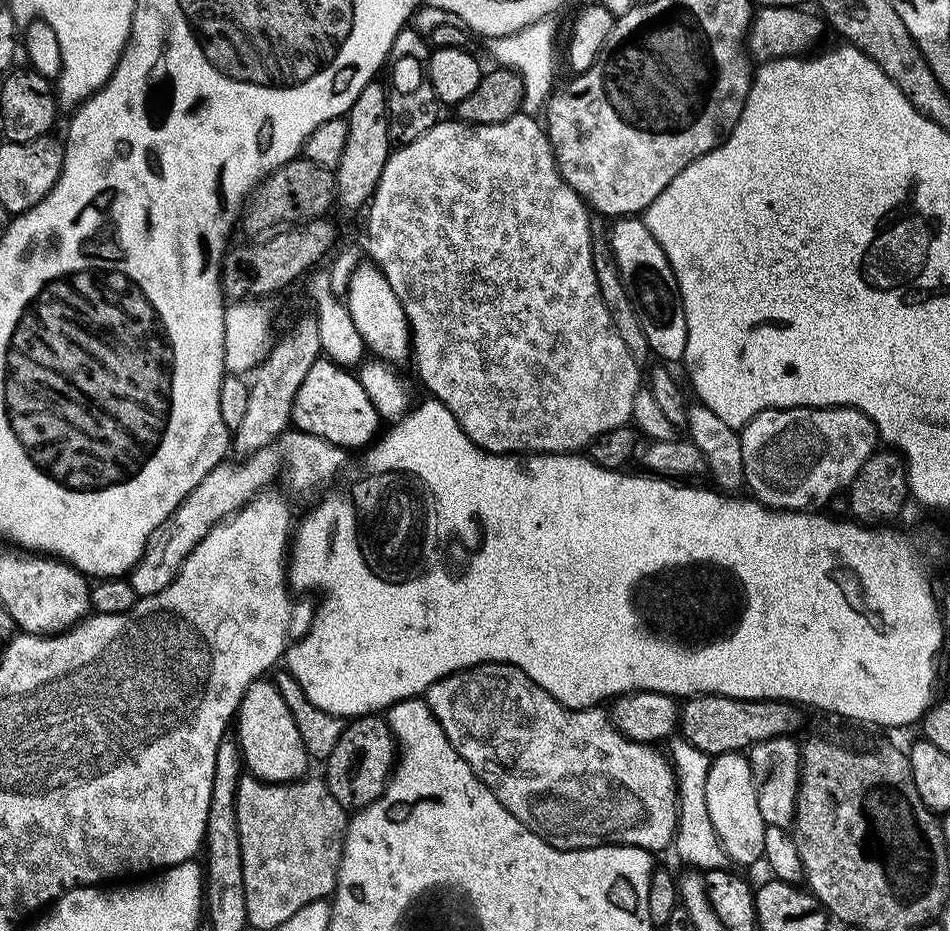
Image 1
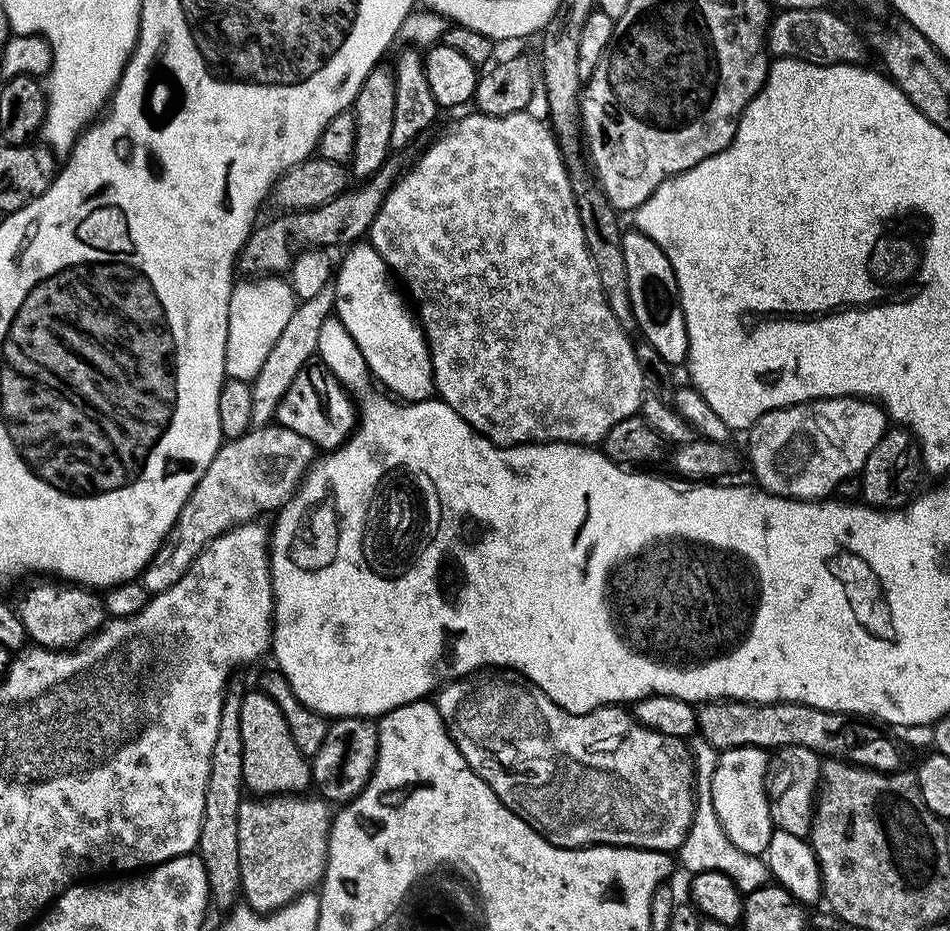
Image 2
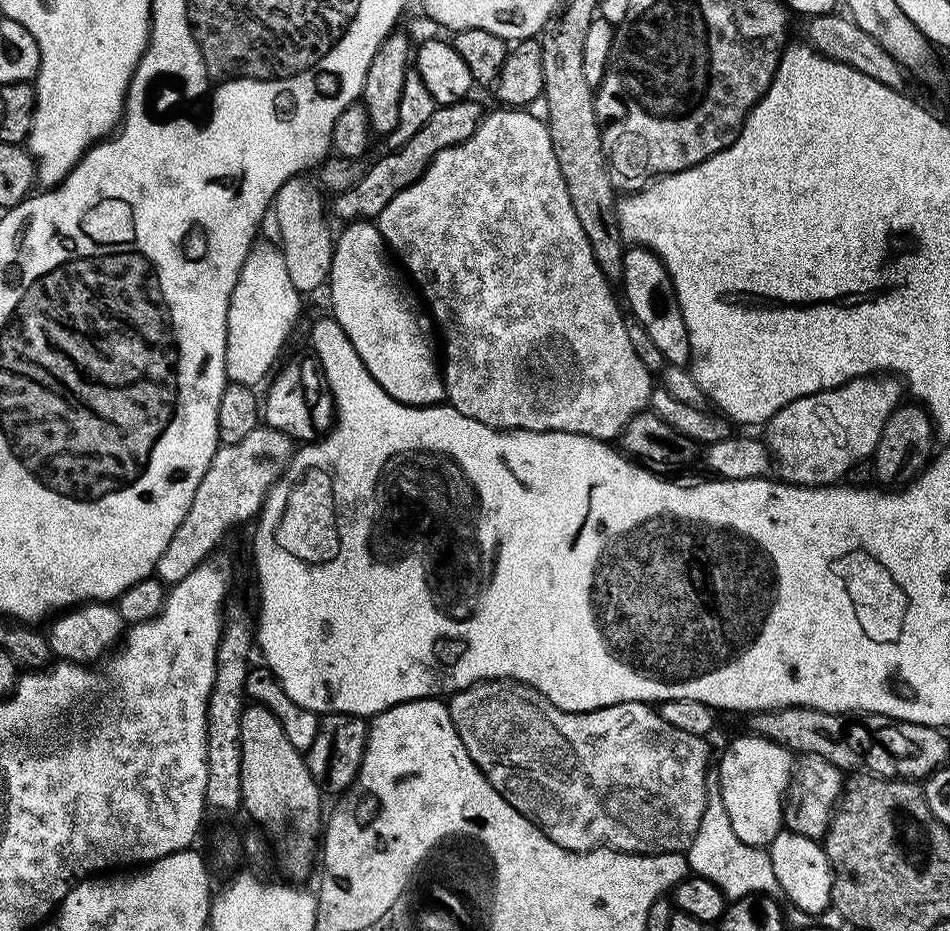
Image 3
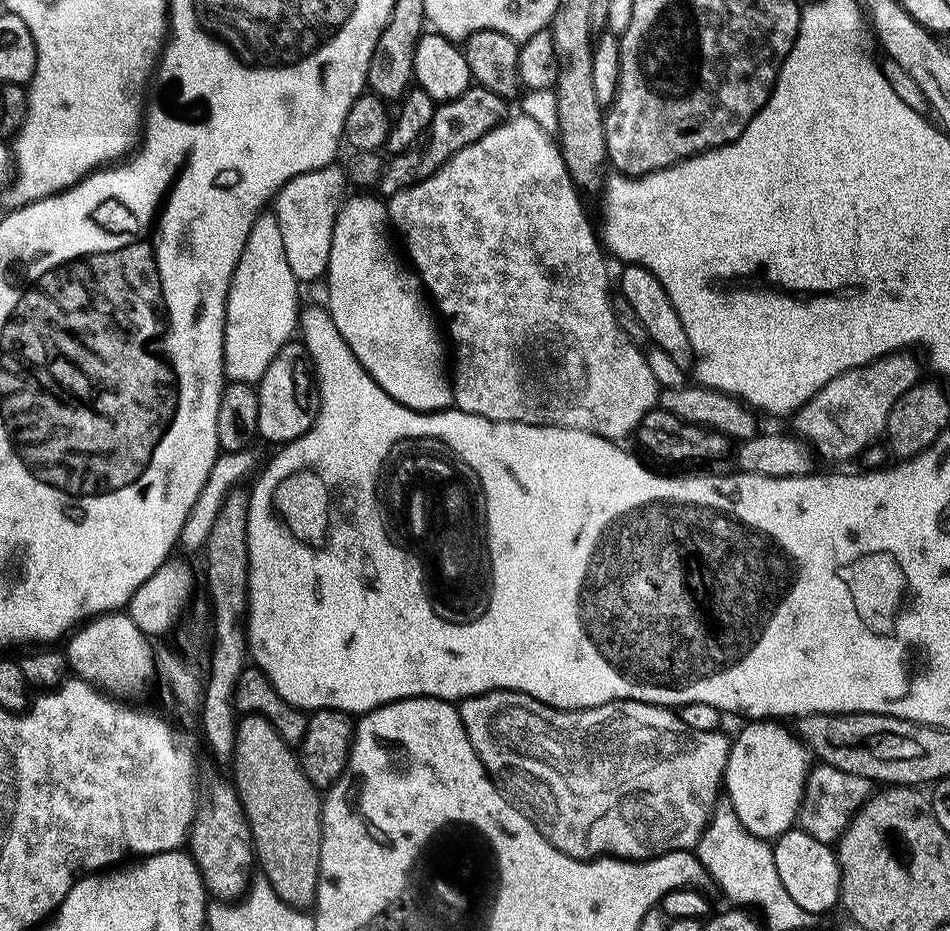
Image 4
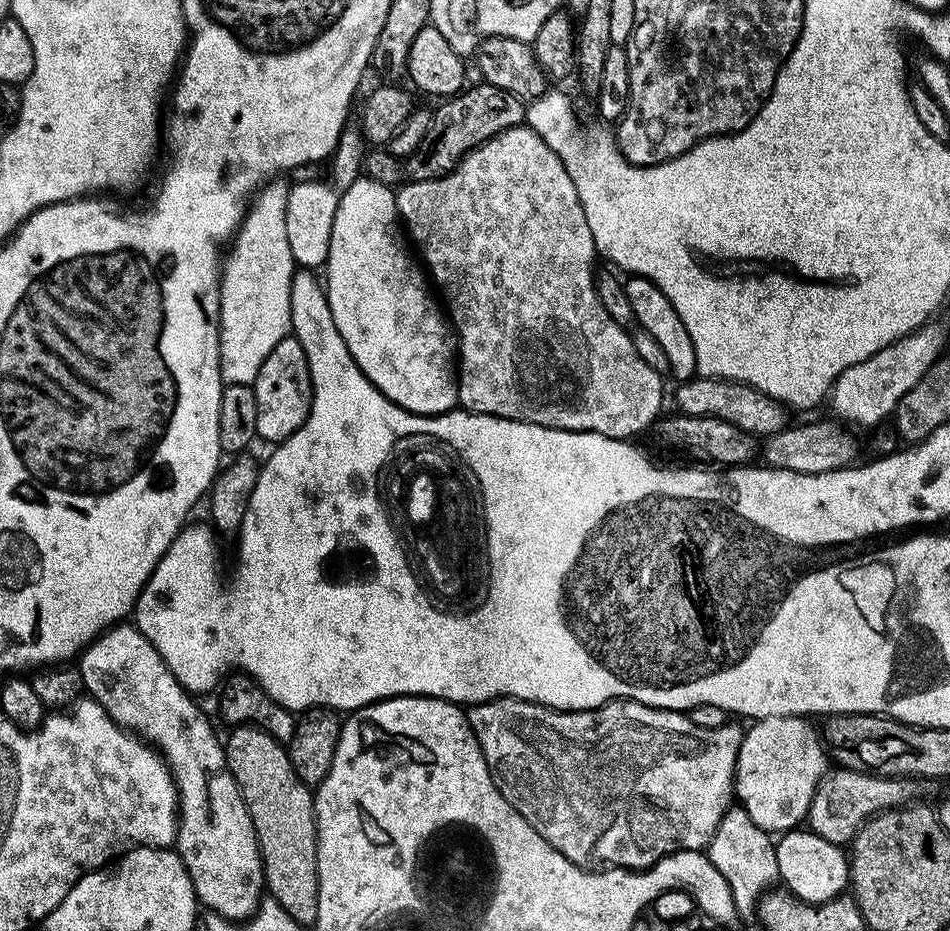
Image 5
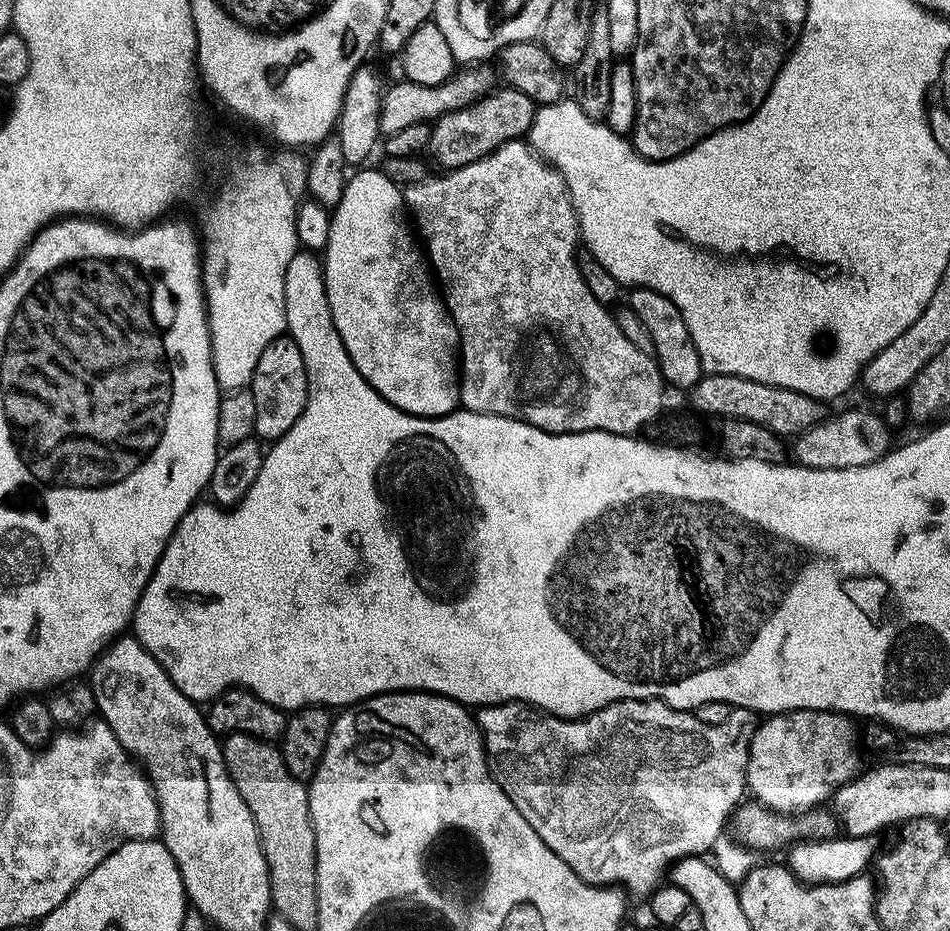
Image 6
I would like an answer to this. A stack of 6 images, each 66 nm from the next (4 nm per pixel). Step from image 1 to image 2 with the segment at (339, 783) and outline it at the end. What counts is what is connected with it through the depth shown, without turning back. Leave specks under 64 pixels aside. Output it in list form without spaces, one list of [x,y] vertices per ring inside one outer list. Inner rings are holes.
[[[342,716],[329,723],[326,738],[322,746],[318,746],[318,754],[310,757],[312,784],[323,799],[343,806],[363,790],[376,769],[377,727],[377,721],[366,716]]]

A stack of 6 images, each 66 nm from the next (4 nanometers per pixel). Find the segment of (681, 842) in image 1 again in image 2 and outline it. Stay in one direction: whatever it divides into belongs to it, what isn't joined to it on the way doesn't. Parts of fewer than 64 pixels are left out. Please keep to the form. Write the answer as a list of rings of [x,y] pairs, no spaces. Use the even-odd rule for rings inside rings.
[[[699,734],[689,737],[686,743],[693,760],[693,791],[696,804],[690,830],[678,850],[678,860],[680,856],[687,873],[718,870],[719,873],[726,874],[738,886],[742,894],[753,892],[762,885],[769,883],[769,867],[763,857],[750,855],[742,852],[740,848],[736,848],[721,826],[712,799],[712,778],[714,770],[716,770],[719,751],[710,746]]]

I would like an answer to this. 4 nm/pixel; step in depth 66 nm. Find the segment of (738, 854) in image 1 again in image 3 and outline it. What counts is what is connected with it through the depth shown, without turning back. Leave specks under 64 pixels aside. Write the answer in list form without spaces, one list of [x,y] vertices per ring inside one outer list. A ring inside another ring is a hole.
[[[743,735],[727,746],[716,768],[721,778],[722,799],[738,838],[748,845],[766,848],[783,829],[783,800],[791,785],[794,756],[772,740]]]

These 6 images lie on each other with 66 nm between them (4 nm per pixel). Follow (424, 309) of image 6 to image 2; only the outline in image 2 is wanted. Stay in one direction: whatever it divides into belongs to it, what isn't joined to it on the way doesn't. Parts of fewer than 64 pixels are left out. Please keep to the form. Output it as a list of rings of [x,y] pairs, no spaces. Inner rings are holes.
[[[357,242],[345,252],[348,253],[341,258],[340,264],[338,260],[338,267],[334,272],[334,312],[339,316],[342,326],[350,330],[350,338],[358,342],[358,350],[362,350],[362,358],[366,358],[369,373],[377,381],[380,379],[389,388],[387,391],[401,401],[433,399],[436,383],[428,340],[424,337],[424,329],[414,315],[409,301],[402,295],[399,287],[396,289],[392,285],[393,277],[387,262],[378,254],[378,250],[374,250],[371,242]]]

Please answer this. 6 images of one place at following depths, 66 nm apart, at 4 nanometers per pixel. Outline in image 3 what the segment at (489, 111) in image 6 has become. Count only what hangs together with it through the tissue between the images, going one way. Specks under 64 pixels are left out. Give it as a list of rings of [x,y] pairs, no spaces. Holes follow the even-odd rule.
[[[465,98],[453,104],[437,106],[434,114],[430,114],[430,122],[426,122],[426,126],[422,126],[422,130],[418,130],[418,134],[414,134],[414,138],[410,138],[406,146],[385,151],[385,156],[378,157],[373,164],[369,163],[365,167],[362,178],[354,186],[350,186],[350,190],[335,193],[333,200],[336,201],[330,204],[331,215],[333,212],[340,222],[375,221],[398,193],[424,176],[425,170],[439,152],[466,142],[478,130],[486,112],[485,109],[480,109],[478,101],[472,99]]]

